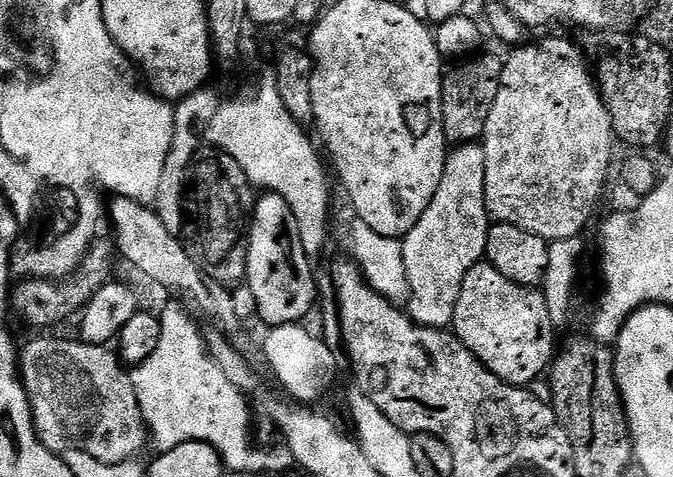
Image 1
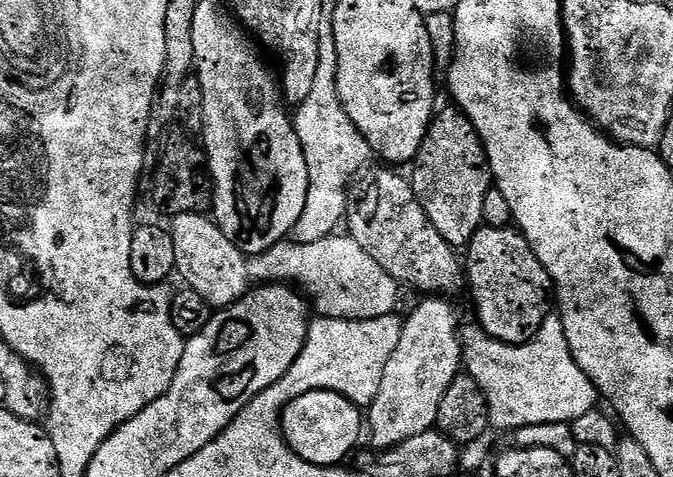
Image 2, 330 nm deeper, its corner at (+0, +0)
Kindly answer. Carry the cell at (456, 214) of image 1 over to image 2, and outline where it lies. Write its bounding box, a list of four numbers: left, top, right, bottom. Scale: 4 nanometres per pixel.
[366,295,462,450]

